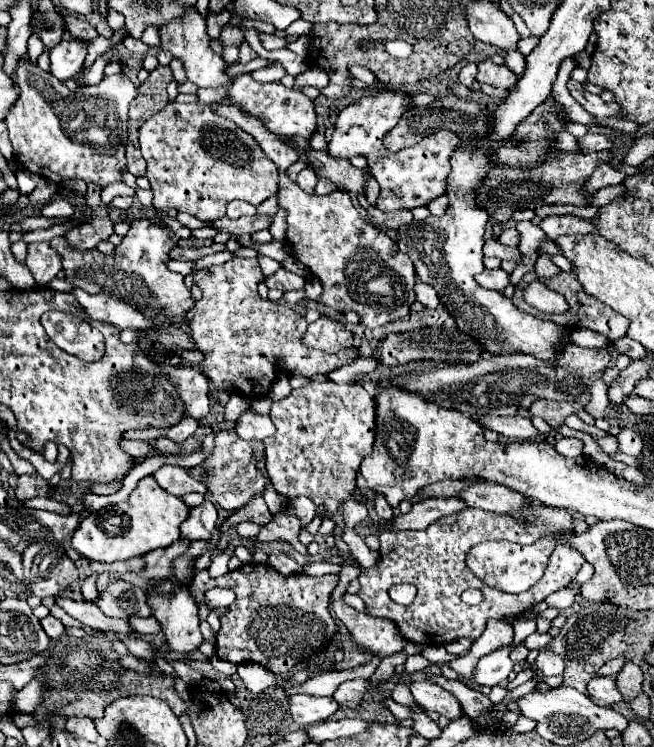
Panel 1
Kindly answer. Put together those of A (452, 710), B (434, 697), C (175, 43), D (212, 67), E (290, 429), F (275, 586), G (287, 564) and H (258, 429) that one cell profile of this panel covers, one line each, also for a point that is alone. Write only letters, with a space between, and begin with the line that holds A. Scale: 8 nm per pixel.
A B
C D
E
F
G
H

